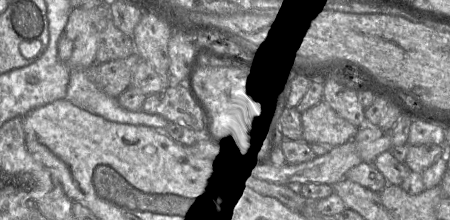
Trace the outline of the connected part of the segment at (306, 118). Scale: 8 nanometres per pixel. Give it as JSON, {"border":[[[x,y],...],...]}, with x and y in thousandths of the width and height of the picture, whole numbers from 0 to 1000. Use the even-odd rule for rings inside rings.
{"border":[[[716,464],[671,527],[673,636],[687,655],[733,655],[740,668],[787,632],[798,582],[758,532],[729,468]]]}

